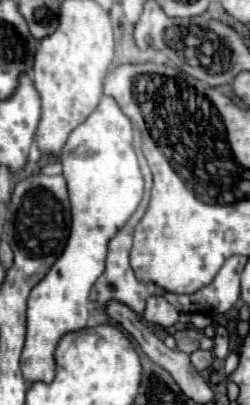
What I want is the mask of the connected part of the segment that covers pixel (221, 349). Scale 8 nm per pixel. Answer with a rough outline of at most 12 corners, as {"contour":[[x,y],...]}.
{"contour":[[226,326],[216,328],[213,351],[225,359],[230,349]]}

